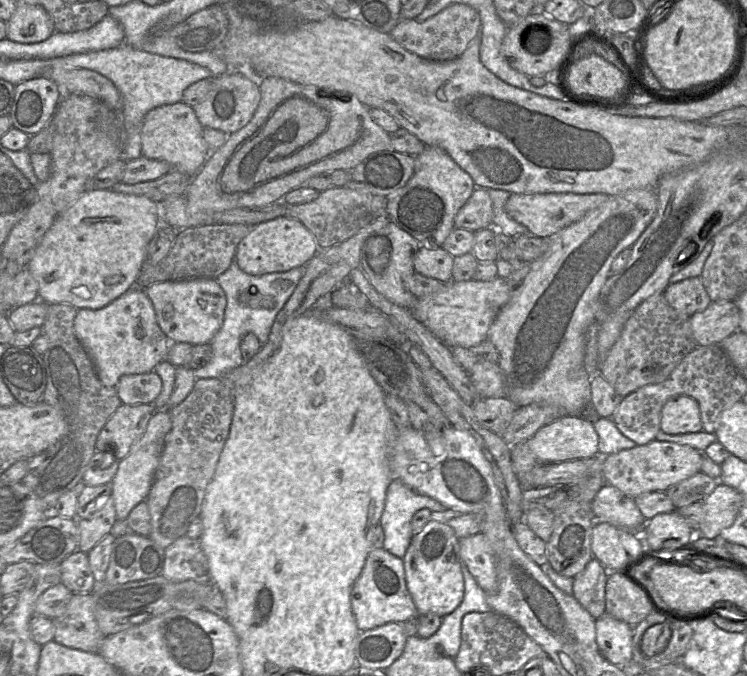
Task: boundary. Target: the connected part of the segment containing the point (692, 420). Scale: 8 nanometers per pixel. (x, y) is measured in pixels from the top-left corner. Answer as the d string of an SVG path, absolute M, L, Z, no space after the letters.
M686 395L671 397L662 408L660 429L670 435L702 431L698 402Z

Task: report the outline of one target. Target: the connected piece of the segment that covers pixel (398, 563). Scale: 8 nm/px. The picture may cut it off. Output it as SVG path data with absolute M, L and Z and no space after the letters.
M384 548L370 549L362 571L352 586L350 599L359 631L390 622L403 623L419 615L406 586L403 559Z

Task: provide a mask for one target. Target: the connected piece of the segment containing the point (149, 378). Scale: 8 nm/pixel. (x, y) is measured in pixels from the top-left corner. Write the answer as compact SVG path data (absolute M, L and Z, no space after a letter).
M155 371L120 377L115 389L122 404L152 404L162 389L162 380Z

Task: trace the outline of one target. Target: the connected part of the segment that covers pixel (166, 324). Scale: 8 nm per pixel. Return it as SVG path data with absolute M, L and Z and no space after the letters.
M213 278L159 282L148 286L145 292L153 304L160 328L171 343L210 343L223 324L226 296Z

